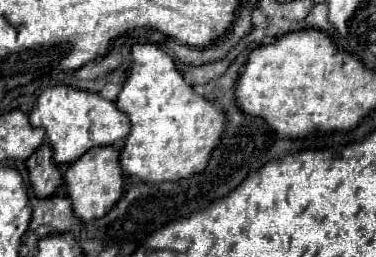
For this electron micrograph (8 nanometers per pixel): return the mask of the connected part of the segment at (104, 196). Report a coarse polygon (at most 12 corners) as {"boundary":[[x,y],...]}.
{"boundary":[[95,147],[63,171],[79,221],[103,217],[123,193],[117,149]]}

